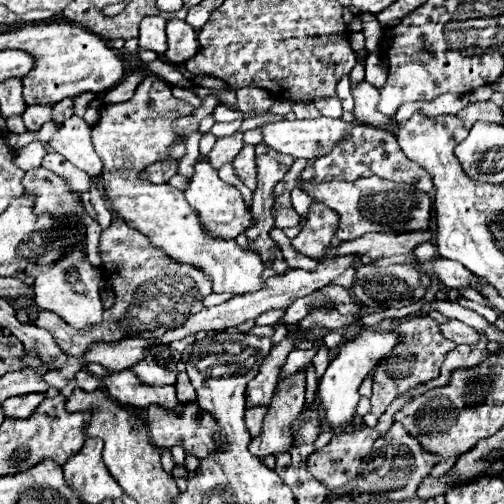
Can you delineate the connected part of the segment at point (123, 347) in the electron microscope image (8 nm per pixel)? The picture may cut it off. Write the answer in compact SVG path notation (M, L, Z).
M126 338L114 344L92 344L84 356L86 364L88 362L98 362L104 368L118 372L132 368L140 358L144 358L144 338Z

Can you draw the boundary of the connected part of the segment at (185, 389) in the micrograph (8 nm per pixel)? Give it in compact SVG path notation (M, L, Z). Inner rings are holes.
M186 372L178 374L178 380L176 380L176 396L178 396L178 402L180 404L188 404L188 402L194 402L196 400L196 392L194 392L192 384L188 382L188 374Z

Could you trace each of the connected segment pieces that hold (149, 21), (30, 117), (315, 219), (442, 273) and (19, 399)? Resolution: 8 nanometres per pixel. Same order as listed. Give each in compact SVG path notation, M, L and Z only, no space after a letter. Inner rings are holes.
M162 16L144 18L142 24L140 24L140 36L138 36L140 48L152 50L158 56L162 56L166 52L166 48L168 48L164 26L166 26L166 18L162 18Z
M28 106L22 120L28 130L38 130L44 122L52 118L52 106Z
M314 204L308 214L308 222L304 224L304 234L294 238L294 250L318 260L324 254L324 248L330 246L336 228L338 214L324 204Z
M438 258L434 260L434 274L446 288L486 288L488 282L484 278L476 278L472 272L468 272L462 264L454 260L444 260Z
M24 394L24 396L12 396L2 402L4 416L8 418L28 418L36 406L44 400L44 394Z

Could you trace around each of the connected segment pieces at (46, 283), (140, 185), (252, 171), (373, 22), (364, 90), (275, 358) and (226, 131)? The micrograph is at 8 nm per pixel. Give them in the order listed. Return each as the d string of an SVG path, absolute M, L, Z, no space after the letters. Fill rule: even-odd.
M86 242L76 248L76 252L68 252L68 256L56 260L56 264L42 266L42 274L34 280L34 302L42 310L56 312L64 322L74 328L84 328L90 324L102 322L102 302L100 302L100 280L102 274L96 266L90 264L86 254Z
M146 76L140 86L136 88L134 96L128 102L122 104L102 104L100 106L100 120L98 124L92 128L92 144L96 154L100 156L100 160L104 162L104 170L100 174L102 184L106 186L106 196L110 200L112 210L122 216L132 228L136 228L138 232L142 232L144 236L148 236L148 240L152 240L154 246L162 248L166 252L166 256L170 256L172 260L180 262L180 264L190 264L200 268L206 276L210 276L212 280L212 290L216 294L228 292L228 294L250 294L256 292L260 288L264 288L264 264L260 260L260 254L256 252L244 252L236 246L234 240L220 240L220 238L210 238L204 234L200 220L196 216L196 212L192 210L192 206L186 202L184 194L176 188L172 188L170 184L152 184L152 182L144 182L138 180L138 172L144 170L148 164L158 162L158 156L168 156L170 144L174 142L176 134L172 132L170 124L176 116L180 114L190 114L192 106L174 98L172 96L172 88L168 82L160 80L158 76Z
M244 146L240 154L234 158L234 172L250 190L256 190L256 184L258 184L254 150L256 150L254 146Z
M358 14L358 18L362 20L362 34L366 38L366 50L368 52L376 52L378 44L382 40L382 26L376 18L372 18L370 14Z
M360 82L358 86L352 86L352 96L354 96L354 116L374 128L384 128L384 124L396 124L392 116L380 116L376 110L376 104L380 102L380 92L368 84Z
M286 336L278 346L274 346L270 350L270 354L260 365L260 371L246 388L246 408L270 404L274 395L274 386L278 382L280 366L284 364L284 360L290 354L290 350L294 348L294 344L296 344L296 338Z
M237 119L228 123L218 123L216 122L212 129L209 131L215 137L225 137L233 134L234 132L238 131L242 125L242 120Z

